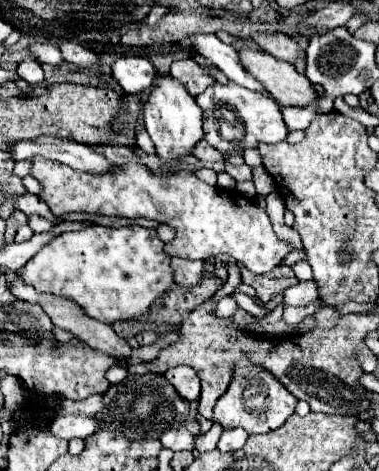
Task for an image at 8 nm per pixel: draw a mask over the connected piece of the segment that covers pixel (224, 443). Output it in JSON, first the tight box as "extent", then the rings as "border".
{"extent":[219,428,247,452],"border":[[[233,428],[233,430],[225,430],[219,438],[219,450],[221,452],[233,452],[237,448],[241,448],[245,442],[247,442],[247,432],[241,430],[241,428]]]}

